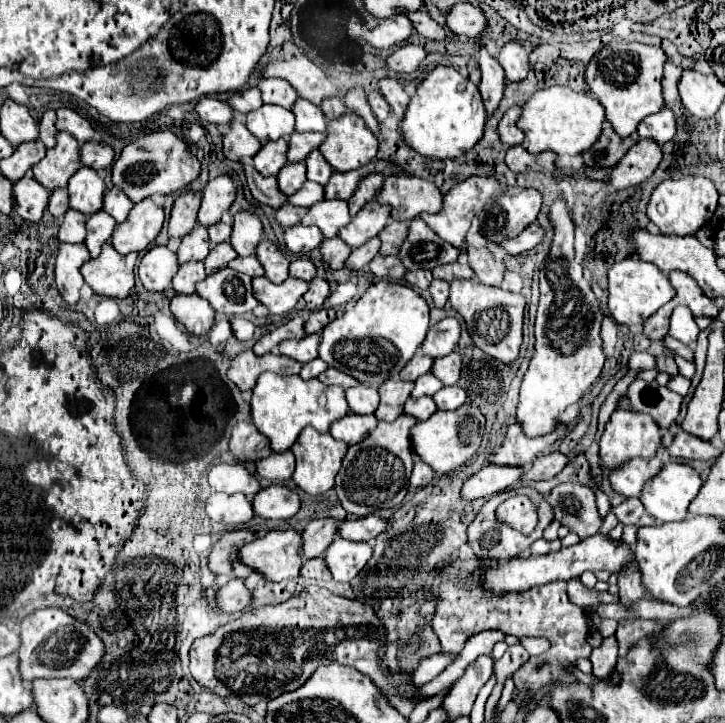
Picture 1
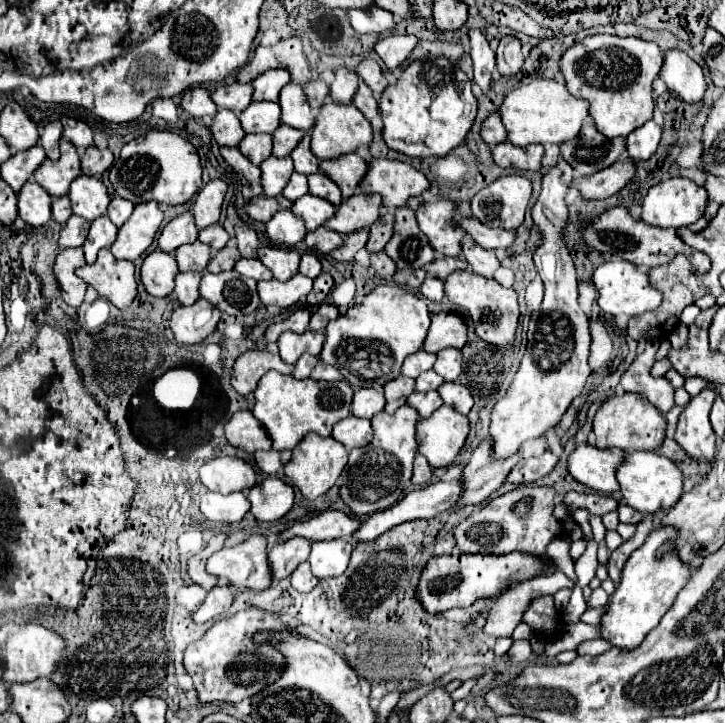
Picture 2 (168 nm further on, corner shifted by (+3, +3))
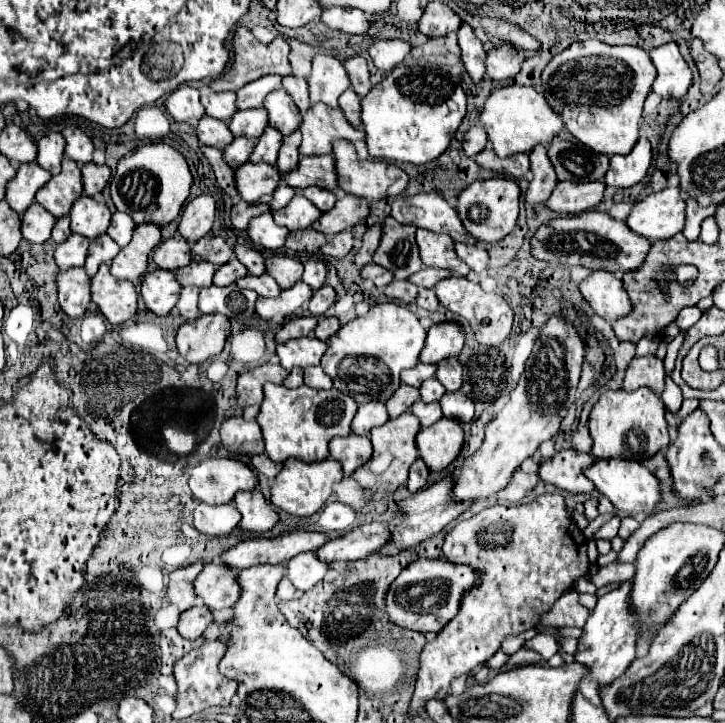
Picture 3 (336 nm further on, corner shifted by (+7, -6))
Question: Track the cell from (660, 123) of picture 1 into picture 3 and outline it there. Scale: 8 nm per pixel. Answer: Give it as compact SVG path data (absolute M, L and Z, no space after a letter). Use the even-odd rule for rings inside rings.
M640 137L628 155L610 157L610 169L604 183L608 187L632 187L642 181L652 163L652 145L648 137Z

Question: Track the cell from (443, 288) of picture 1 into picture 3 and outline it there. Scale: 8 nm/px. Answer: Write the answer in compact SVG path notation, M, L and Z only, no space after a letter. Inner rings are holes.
M422 289L418 291L418 297L416 297L416 303L426 309L426 311L436 311L438 309L438 297L432 289Z

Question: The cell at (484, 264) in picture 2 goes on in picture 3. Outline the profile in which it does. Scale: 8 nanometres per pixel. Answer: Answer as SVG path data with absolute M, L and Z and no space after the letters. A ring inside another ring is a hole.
M456 243L456 255L478 275L488 269L488 251L484 247L466 247L464 243Z

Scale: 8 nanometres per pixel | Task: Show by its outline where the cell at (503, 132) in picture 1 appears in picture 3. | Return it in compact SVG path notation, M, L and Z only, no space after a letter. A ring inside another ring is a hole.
M474 125L464 137L464 153L468 157L476 157L488 145L490 143L488 143L488 137L486 137L486 129L482 125Z

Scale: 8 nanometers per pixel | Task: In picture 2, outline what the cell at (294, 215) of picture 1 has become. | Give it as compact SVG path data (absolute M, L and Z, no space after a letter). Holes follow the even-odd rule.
M258 196L258 198L252 198L244 210L246 214L252 218L252 220L258 220L258 222L268 222L268 218L272 218L272 214L276 210L282 210L282 208L288 208L292 202L286 200L284 196L278 196L278 198L266 198L266 196Z

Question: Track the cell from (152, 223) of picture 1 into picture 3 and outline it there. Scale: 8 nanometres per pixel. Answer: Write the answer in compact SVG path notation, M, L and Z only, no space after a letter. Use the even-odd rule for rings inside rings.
M156 223L136 225L132 241L120 249L120 253L112 259L110 271L118 279L138 281L148 265L150 251L160 243L160 227Z

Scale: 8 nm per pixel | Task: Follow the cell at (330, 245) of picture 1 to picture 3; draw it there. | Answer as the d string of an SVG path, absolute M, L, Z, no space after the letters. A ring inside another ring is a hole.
M310 227L310 231L294 231L286 239L286 247L290 251L294 251L294 253L310 253L310 255L318 253L320 247L326 245L326 243L328 243L328 239L322 233L314 231L312 227Z

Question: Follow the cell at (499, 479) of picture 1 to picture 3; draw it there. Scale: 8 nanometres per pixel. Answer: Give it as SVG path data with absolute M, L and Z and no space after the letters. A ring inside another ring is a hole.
M368 523L352 529L350 533L330 539L318 549L318 557L326 561L356 561L378 551L390 543L390 527L384 523Z

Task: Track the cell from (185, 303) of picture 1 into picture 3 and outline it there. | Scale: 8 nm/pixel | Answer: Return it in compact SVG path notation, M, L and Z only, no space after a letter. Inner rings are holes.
M200 315L194 321L184 323L176 333L176 347L178 353L190 363L202 363L214 357L214 347L220 353L226 337L230 335L230 319L226 315ZM218 339L218 345L212 341Z

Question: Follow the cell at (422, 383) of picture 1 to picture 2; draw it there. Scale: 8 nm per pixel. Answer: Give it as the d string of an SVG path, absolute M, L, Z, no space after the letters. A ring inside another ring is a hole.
M428 370L428 372L422 372L416 380L416 390L418 392L428 392L428 390L436 390L438 386L442 386L442 378L434 372L434 370Z

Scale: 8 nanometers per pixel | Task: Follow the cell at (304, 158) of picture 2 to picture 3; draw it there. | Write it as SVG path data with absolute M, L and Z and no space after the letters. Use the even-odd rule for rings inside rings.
M294 131L294 135L284 137L282 151L280 151L278 163L276 163L276 167L278 167L280 173L288 173L288 171L294 171L298 167L298 163L300 163L300 153L298 153L300 141L302 141L300 131Z

